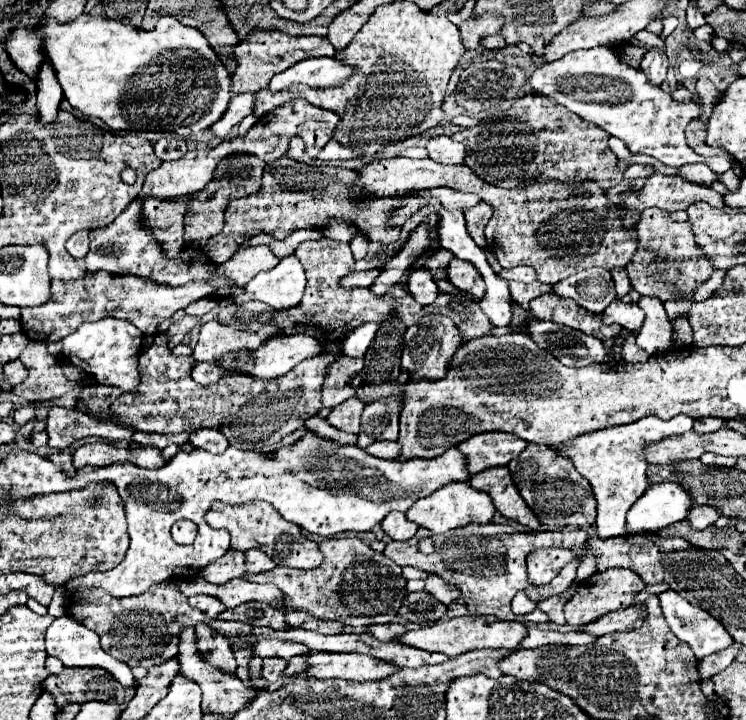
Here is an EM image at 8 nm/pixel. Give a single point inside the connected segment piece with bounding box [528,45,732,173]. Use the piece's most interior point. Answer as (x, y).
(649, 121)

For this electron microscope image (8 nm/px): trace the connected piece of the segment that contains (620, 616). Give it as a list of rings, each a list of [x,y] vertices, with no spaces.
[[[632,605],[628,609],[616,611],[616,613],[608,613],[604,617],[600,617],[598,621],[592,621],[584,627],[580,627],[582,631],[594,635],[594,637],[602,637],[608,633],[618,633],[618,631],[632,631],[632,629],[640,629],[644,623],[644,619],[640,617],[640,607]]]

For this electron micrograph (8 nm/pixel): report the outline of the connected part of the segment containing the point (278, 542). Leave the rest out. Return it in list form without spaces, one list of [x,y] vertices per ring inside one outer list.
[[[216,501],[212,505],[212,509],[208,511],[206,521],[210,527],[230,531],[230,535],[232,535],[230,549],[248,551],[248,549],[256,547],[256,549],[264,551],[268,557],[272,557],[276,565],[292,565],[298,569],[314,569],[322,563],[322,553],[320,553],[318,545],[314,541],[306,539],[300,533],[298,525],[284,521],[280,517],[280,513],[276,513],[276,509],[272,509],[272,505],[268,505],[264,501],[252,501],[248,505],[224,505],[224,503]]]

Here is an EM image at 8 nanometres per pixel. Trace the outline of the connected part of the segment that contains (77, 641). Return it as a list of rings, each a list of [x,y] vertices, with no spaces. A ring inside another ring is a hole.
[[[60,617],[48,627],[46,651],[48,651],[48,655],[58,657],[66,667],[100,667],[100,669],[108,671],[122,686],[130,687],[130,667],[128,664],[110,657],[108,653],[104,653],[96,633],[92,633],[92,629],[72,621],[70,617]]]

